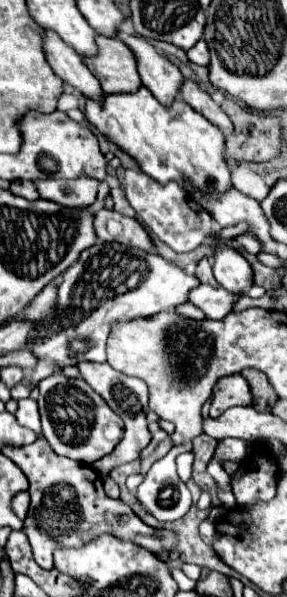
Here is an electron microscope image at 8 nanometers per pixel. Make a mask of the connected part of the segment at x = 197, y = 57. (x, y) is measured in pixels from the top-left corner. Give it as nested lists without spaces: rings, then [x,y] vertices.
[[[199,39],[189,51],[187,51],[187,59],[195,65],[209,65],[209,51],[207,51],[207,43],[203,39]]]

